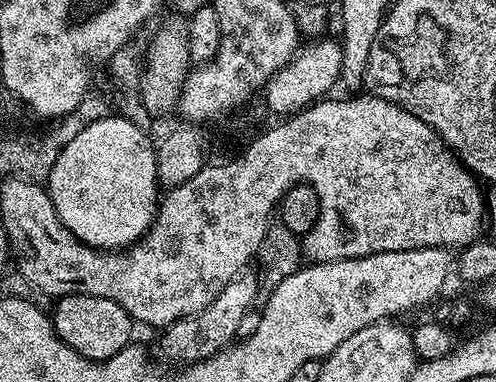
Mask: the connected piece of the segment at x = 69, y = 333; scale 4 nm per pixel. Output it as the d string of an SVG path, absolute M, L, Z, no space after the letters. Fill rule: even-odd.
M72 293L70 297L60 298L57 305L51 309L51 320L57 337L67 343L80 357L86 357L92 361L106 361L111 359L125 346L130 344L135 328L135 322L129 312L112 299L92 297L82 293Z

